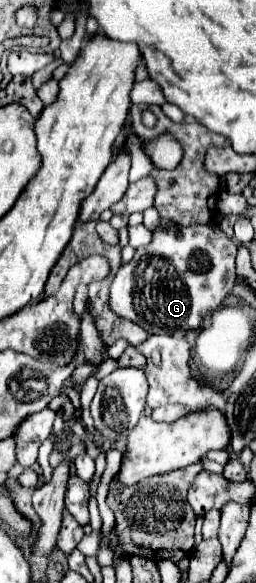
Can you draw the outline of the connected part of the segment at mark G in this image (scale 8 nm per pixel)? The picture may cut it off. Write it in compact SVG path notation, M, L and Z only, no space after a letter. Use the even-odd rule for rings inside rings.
M176 225L170 229L158 229L152 235L152 243L136 249L136 255L130 263L122 265L116 273L110 287L110 307L120 317L126 317L146 329L148 335L154 333L172 333L174 329L198 329L202 319L216 311L222 305L222 299L236 285L234 261L236 261L236 243L228 239L220 229L208 225Z

